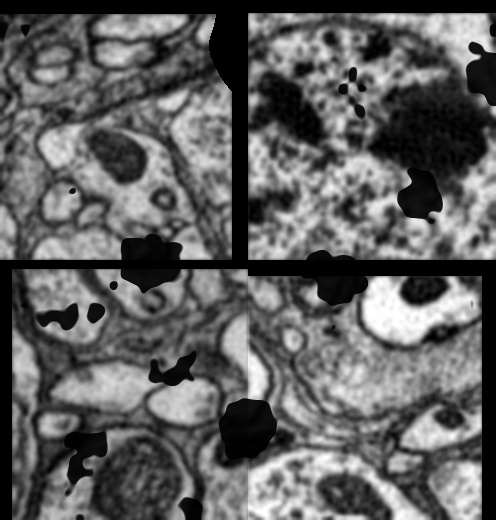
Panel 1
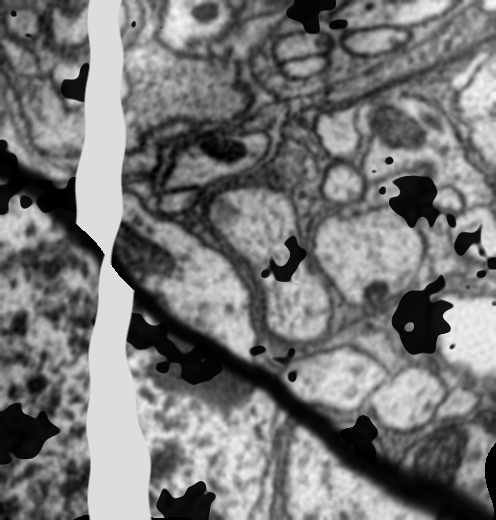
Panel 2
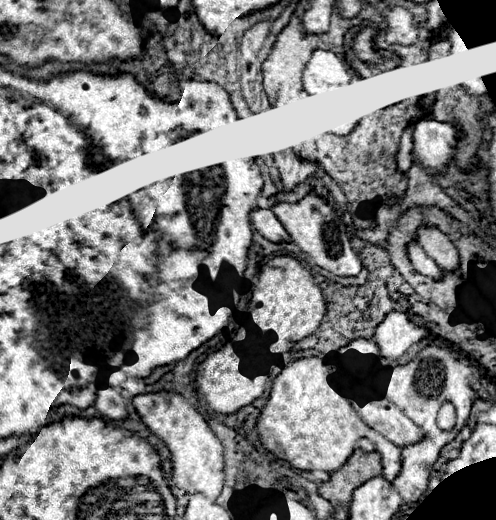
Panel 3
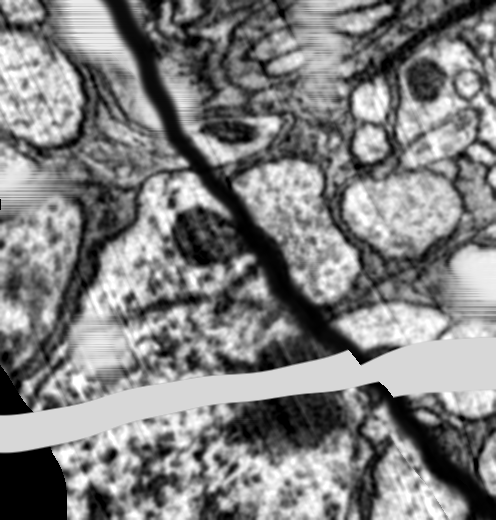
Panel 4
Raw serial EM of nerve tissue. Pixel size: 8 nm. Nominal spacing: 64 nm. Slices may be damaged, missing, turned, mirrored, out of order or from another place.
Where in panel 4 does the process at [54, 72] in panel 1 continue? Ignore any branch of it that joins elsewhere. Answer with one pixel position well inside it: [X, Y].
[291, 62]

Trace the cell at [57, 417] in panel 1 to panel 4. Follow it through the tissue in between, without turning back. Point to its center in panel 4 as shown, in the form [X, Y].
[374, 430]

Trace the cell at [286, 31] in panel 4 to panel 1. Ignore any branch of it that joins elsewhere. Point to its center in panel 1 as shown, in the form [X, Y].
[52, 55]

